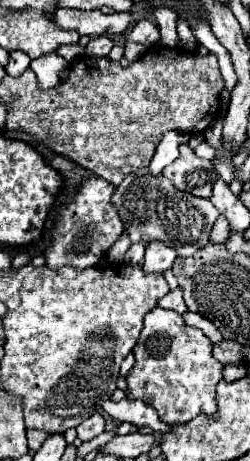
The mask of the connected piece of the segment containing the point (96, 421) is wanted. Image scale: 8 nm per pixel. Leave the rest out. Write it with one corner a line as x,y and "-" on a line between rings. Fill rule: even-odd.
95,412
91,418
83,420
83,422
77,426
77,436
79,436
83,442
87,442
87,440
99,436
103,430
105,430
105,420
103,420
103,416
101,416
99,412

